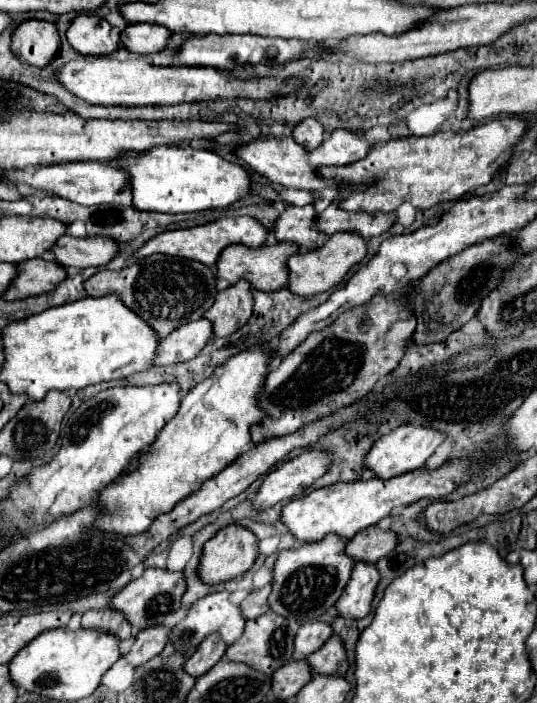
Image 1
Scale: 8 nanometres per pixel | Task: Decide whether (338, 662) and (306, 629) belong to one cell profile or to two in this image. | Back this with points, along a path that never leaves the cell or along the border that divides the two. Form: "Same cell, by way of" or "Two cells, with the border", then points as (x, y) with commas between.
Two cells, with the border (307, 660), (333, 634)

